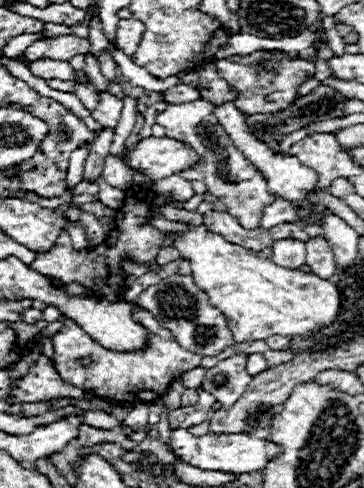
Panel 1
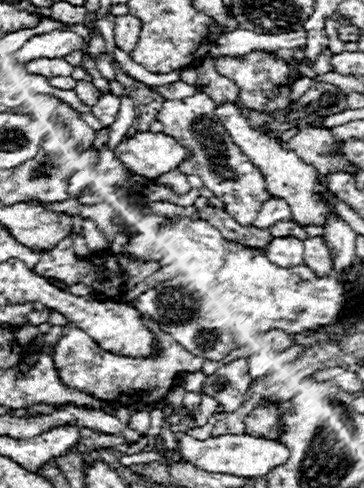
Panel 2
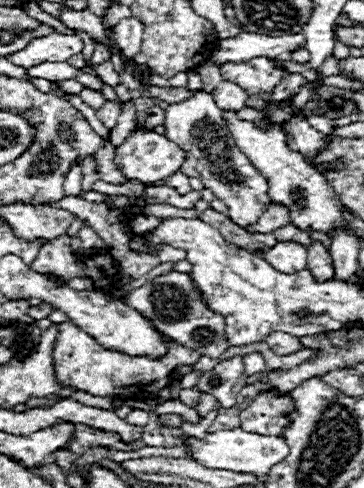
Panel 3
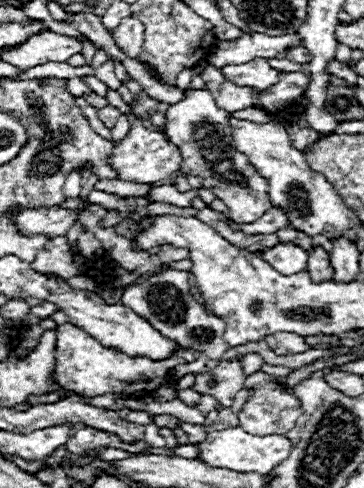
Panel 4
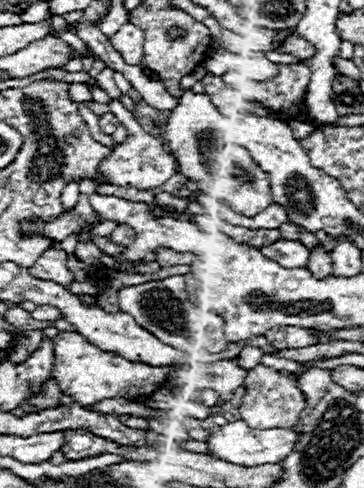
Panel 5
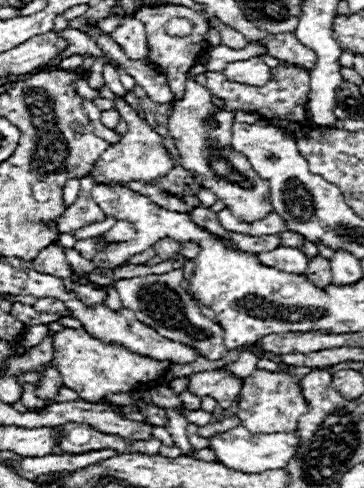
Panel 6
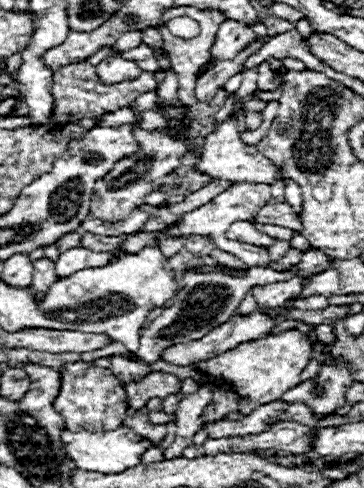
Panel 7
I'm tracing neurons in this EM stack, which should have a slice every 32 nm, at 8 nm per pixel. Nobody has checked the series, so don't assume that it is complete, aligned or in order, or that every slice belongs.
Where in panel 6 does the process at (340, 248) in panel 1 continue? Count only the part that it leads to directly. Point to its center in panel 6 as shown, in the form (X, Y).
(346, 269)

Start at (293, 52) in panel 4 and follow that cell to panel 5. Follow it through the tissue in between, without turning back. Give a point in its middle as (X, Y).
(293, 45)

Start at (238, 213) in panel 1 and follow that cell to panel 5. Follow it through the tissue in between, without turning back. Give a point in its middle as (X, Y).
(201, 138)

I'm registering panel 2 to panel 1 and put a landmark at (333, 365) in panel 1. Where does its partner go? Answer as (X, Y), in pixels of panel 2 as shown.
(330, 362)

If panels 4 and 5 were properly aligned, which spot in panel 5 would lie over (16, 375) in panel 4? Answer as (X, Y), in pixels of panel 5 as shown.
(15, 381)

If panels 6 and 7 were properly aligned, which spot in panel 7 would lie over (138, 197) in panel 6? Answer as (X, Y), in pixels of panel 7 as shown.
(225, 197)

